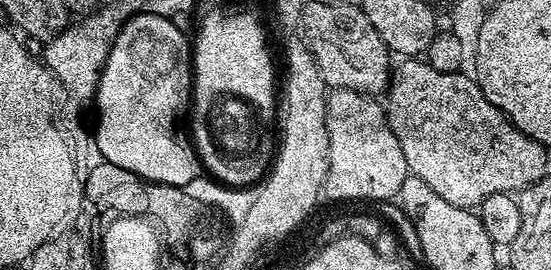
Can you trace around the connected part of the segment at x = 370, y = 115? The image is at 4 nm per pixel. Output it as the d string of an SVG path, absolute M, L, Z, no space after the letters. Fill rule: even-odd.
M335 88L328 95L326 127L330 143L366 143L362 147L356 147L364 153L360 155L362 163L356 163L356 175L361 178L356 182L354 191L370 191L370 179L374 175L374 203L384 203L399 196L400 192L396 187L402 187L410 172L401 146L389 127L385 108L376 102L378 101L373 96ZM358 169L361 169L361 172L358 172Z

